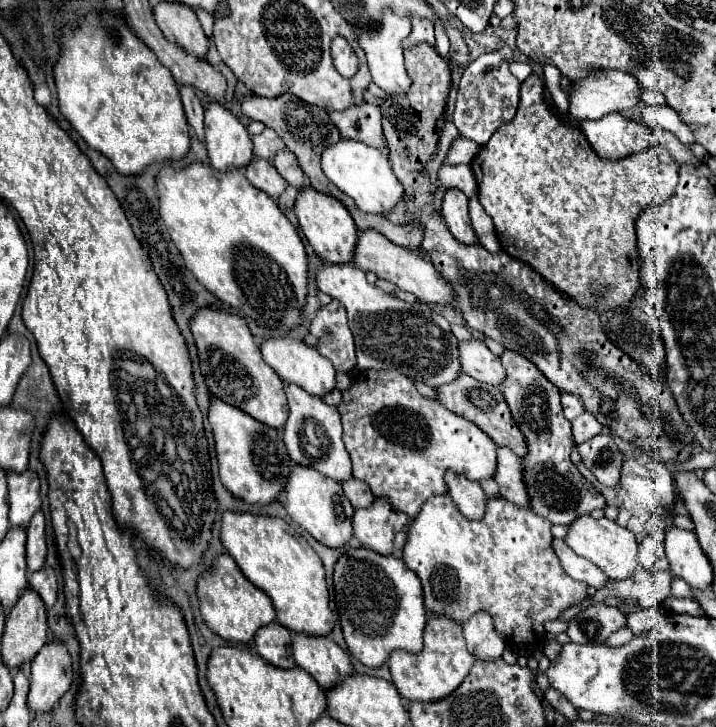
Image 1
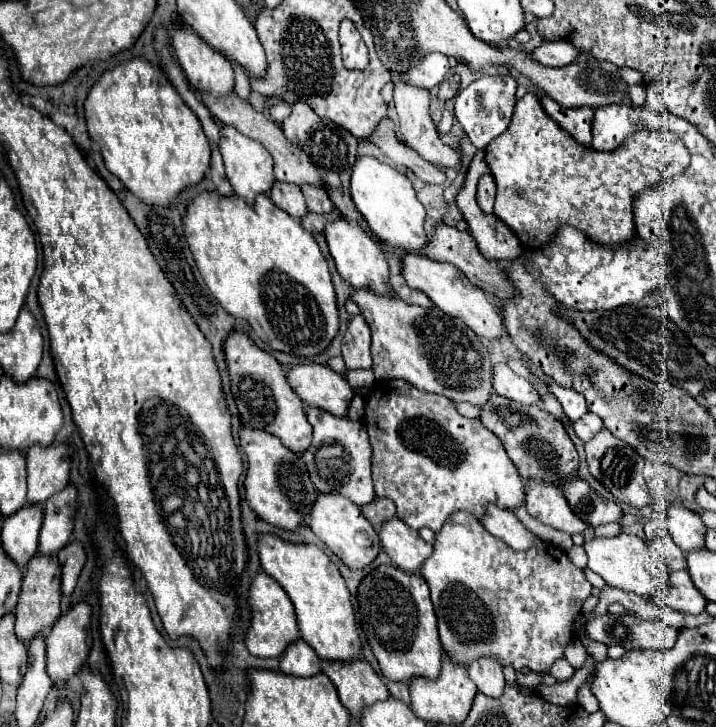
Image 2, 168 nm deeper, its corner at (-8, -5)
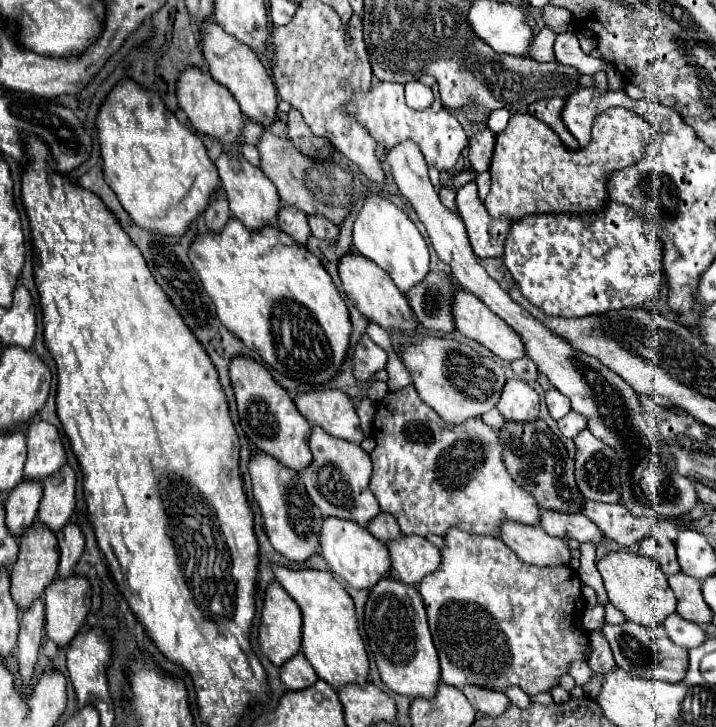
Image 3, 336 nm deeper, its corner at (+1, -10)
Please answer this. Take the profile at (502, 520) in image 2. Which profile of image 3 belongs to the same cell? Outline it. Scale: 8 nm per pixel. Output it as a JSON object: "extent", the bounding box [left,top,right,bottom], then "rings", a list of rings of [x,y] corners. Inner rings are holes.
{"extent":[502,523,572,567],"rings":[[[502,523],[502,541],[524,561],[540,567],[568,565],[572,555],[568,545],[550,537],[542,527],[524,523]]]}

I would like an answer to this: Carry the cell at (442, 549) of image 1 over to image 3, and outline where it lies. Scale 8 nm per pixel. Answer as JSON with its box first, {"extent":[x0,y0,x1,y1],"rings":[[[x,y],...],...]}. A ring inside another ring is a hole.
{"extent":[418,527,592,695],"rings":[[[454,527],[454,531],[450,531],[450,535],[446,535],[446,547],[442,549],[442,567],[436,573],[426,575],[426,579],[422,579],[418,591],[422,595],[426,613],[428,613],[428,623],[430,623],[430,633],[434,639],[434,645],[438,649],[440,655],[440,667],[442,667],[442,683],[452,685],[456,689],[462,689],[466,685],[476,685],[476,687],[486,687],[486,689],[494,689],[494,691],[506,691],[506,687],[520,687],[524,693],[528,695],[538,695],[544,691],[550,691],[554,687],[558,687],[558,681],[564,673],[568,673],[568,667],[572,661],[588,661],[590,653],[592,653],[592,645],[588,639],[588,633],[582,627],[580,621],[580,629],[576,627],[576,613],[584,613],[584,601],[582,601],[582,591],[580,591],[582,583],[580,577],[574,569],[570,567],[538,567],[538,565],[528,565],[522,563],[506,545],[502,539],[498,537],[488,537],[488,535],[472,535],[472,533],[464,533],[460,529]]]}

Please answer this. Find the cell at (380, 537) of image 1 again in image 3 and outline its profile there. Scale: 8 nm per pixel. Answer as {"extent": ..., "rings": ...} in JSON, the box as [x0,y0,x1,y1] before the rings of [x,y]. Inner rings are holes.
{"extent":[388,535,442,585],"rings":[[[404,535],[396,543],[388,543],[388,551],[392,569],[406,585],[418,585],[428,573],[434,573],[442,561],[440,549],[418,535]]]}

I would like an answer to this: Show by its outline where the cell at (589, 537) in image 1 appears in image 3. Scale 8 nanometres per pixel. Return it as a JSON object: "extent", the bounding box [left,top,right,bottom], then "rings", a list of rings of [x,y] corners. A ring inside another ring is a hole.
{"extent":[598,553,676,627],"rings":[[[608,553],[602,561],[598,561],[598,571],[604,579],[604,587],[610,603],[624,613],[624,617],[632,623],[644,627],[662,627],[666,617],[676,613],[676,595],[666,583],[666,575],[660,571],[658,563],[636,555],[636,553]]]}

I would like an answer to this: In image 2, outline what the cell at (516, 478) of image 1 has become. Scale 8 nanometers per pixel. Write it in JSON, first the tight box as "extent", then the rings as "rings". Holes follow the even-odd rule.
{"extent":[525,480,587,534],"rings":[[[527,480],[525,488],[525,508],[527,512],[537,518],[539,522],[563,530],[567,534],[583,532],[587,524],[575,518],[573,510],[567,506],[561,490],[551,482],[541,480]]]}

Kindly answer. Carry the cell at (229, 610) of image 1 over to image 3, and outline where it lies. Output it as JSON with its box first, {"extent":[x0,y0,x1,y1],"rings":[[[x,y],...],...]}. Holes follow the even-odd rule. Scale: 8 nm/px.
{"extent":[258,583,302,665],"rings":[[[272,583],[266,589],[264,597],[264,613],[262,613],[262,625],[260,625],[260,637],[258,637],[262,653],[274,663],[284,665],[286,659],[292,659],[302,649],[302,613],[298,603],[284,591],[282,585]]]}

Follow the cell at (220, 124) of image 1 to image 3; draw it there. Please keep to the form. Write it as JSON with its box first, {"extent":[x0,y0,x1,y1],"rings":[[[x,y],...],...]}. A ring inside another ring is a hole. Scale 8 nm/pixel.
{"extent":[216,153,282,231],"rings":[[[226,153],[220,155],[220,159],[216,161],[216,167],[218,167],[220,181],[230,203],[230,211],[246,225],[246,229],[262,231],[264,227],[274,225],[278,221],[278,211],[282,209],[280,195],[276,187],[270,183],[270,179],[266,179],[266,175],[260,169],[252,167],[246,159],[244,159],[244,167],[240,167],[240,159],[236,159],[234,155],[226,155]]]}

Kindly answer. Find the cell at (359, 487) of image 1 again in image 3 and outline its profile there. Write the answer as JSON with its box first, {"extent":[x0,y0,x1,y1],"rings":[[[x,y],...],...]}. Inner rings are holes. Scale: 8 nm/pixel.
{"extent":[368,513,402,543],"rings":[[[380,513],[376,519],[370,521],[370,527],[368,529],[382,543],[388,543],[388,541],[394,541],[394,539],[400,539],[402,537],[400,527],[398,527],[394,515],[390,515],[390,513]]]}

